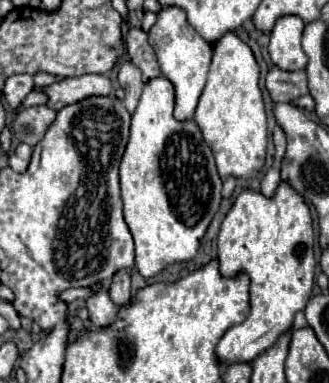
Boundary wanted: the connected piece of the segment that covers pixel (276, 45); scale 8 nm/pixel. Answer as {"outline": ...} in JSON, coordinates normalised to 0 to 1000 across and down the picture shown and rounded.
{"outline":[[[854,42],[842,47],[824,78],[818,141],[836,172],[854,183],[915,183],[933,172],[933,146],[915,125],[921,52],[909,42]]]}

